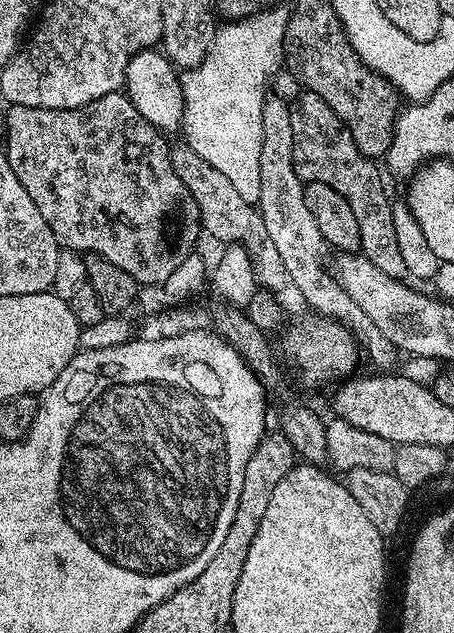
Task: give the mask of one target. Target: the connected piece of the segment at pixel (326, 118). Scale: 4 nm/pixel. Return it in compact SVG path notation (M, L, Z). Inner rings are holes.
M309 91L299 92L299 97L290 105L290 122L294 136L294 170L303 182L315 181L328 183L352 207L356 214L356 223L360 223L360 239L362 240L361 256L366 257L384 275L406 277L404 259L400 256L400 247L396 244L396 223L392 223L394 205L382 186L382 177L371 158L365 157L356 147L356 139L352 139L352 131L346 124L320 99L320 95Z

